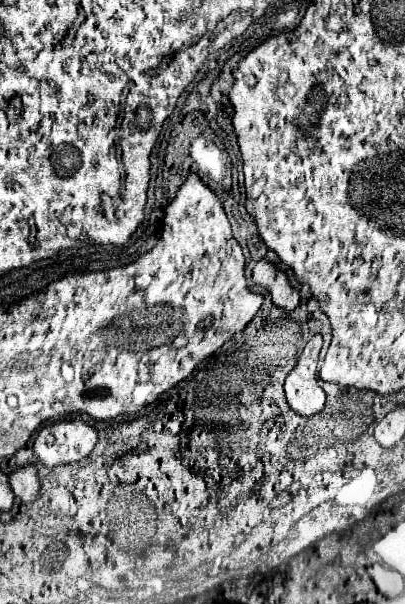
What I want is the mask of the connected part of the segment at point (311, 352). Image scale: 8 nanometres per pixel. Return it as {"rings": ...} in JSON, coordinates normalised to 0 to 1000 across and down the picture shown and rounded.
{"rings":[[[778,553],[758,566],[733,606],[714,616],[704,629],[709,666],[738,689],[773,689],[802,672],[802,649],[783,636],[783,599],[793,566],[793,553]]]}

